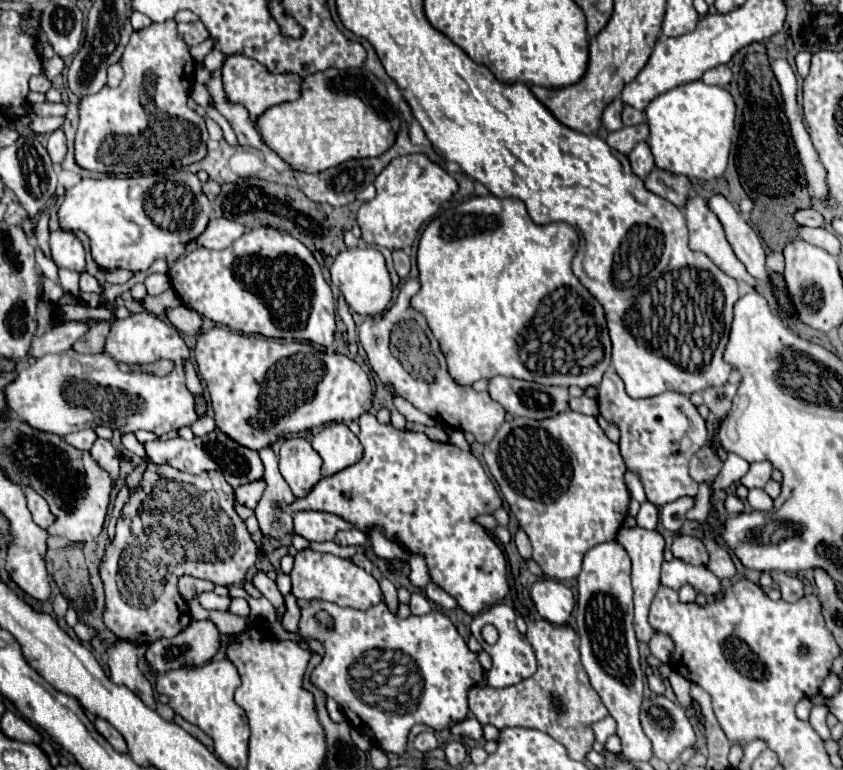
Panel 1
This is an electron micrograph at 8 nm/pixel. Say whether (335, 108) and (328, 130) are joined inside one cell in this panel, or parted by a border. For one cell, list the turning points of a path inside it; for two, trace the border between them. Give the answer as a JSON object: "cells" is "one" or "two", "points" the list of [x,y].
{"cells":"one","points":[[336,126]]}

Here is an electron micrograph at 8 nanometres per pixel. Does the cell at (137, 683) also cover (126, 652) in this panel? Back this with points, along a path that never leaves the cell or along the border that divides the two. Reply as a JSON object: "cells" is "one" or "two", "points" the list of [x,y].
{"cells":"one","points":[[129,668]]}

